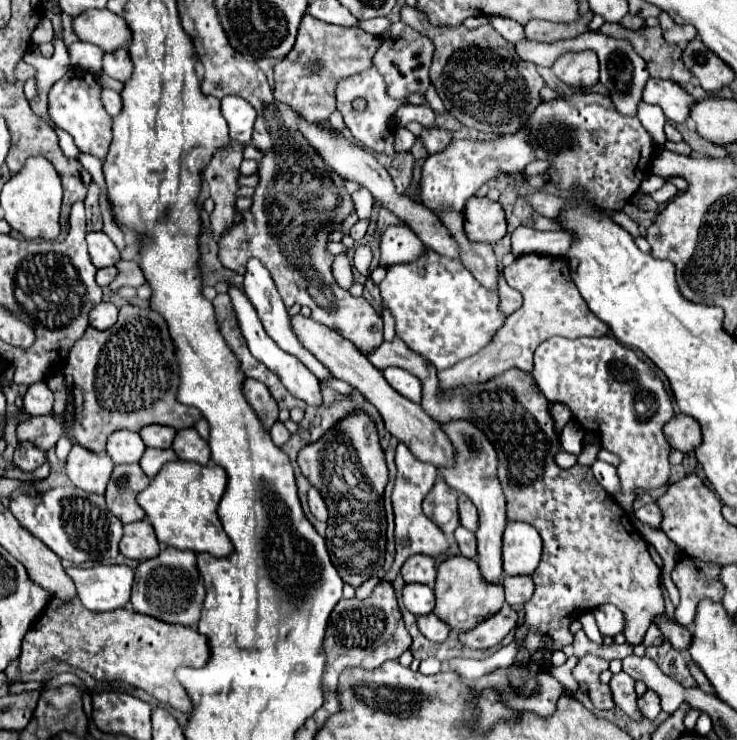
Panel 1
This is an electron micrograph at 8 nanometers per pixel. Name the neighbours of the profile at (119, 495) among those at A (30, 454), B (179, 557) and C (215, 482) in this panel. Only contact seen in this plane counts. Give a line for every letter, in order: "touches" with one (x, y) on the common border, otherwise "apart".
A: apart
B: apart
C: touches (137, 500)

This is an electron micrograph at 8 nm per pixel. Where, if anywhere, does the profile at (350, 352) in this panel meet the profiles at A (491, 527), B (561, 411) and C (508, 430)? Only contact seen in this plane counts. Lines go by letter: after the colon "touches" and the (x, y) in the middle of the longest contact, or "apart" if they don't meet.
A: touches (451, 445)
B: apart
C: touches (429, 414)

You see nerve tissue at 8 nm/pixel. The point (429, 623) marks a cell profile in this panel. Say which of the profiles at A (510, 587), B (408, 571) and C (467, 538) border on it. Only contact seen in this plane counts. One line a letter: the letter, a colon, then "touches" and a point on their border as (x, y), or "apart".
A: apart
B: apart
C: apart

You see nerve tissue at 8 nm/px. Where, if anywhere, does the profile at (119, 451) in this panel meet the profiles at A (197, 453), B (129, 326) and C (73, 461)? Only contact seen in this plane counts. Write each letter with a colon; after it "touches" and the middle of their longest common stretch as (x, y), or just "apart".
A: apart
B: touches (116, 431)
C: touches (110, 457)

